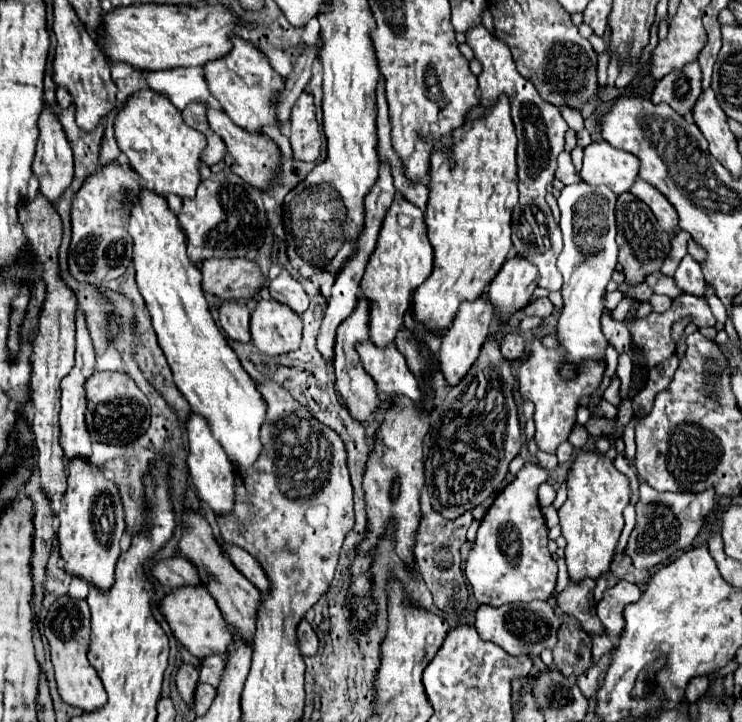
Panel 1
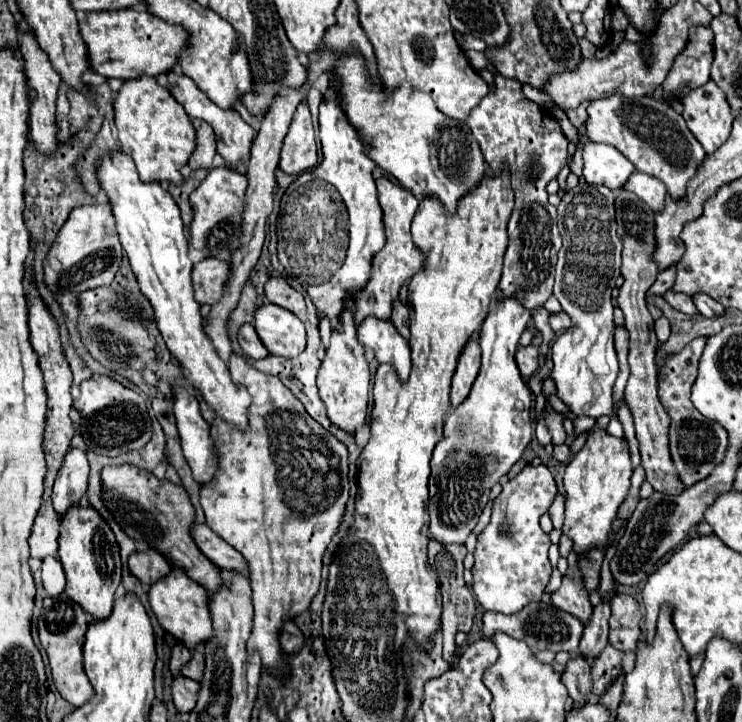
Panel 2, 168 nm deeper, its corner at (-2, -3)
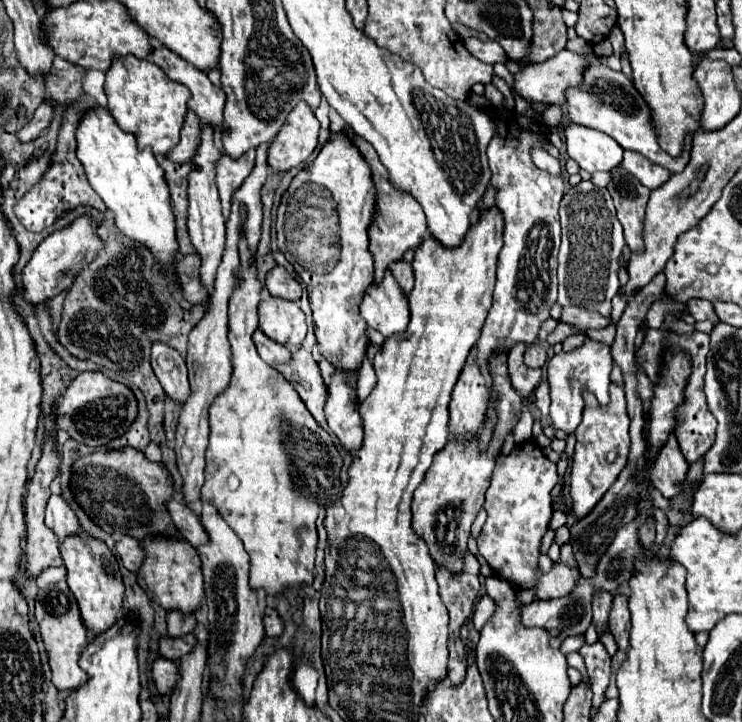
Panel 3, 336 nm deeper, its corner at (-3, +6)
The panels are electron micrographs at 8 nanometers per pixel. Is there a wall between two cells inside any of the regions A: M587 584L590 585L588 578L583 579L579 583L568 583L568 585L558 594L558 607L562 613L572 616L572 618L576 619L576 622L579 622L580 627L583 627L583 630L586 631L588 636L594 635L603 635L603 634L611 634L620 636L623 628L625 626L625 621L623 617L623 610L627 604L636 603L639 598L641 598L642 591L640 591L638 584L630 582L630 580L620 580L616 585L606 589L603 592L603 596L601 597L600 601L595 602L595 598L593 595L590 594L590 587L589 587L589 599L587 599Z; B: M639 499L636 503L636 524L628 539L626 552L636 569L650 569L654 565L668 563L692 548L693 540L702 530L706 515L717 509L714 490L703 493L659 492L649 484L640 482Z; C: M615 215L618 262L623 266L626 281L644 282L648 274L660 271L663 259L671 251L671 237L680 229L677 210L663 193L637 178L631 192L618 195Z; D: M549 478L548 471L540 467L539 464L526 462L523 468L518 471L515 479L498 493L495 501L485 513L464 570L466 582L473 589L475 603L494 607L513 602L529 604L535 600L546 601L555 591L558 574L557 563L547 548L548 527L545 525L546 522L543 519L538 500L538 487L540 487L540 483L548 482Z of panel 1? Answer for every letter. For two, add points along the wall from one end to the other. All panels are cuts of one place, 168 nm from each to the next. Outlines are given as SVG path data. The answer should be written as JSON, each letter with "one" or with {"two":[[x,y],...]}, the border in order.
{"A":{"two":[[596,602],[595,613],[606,633]]},"B":"one","C":{"two":[[629,192],[632,192],[648,207],[658,224],[670,237]]},"D":"one"}

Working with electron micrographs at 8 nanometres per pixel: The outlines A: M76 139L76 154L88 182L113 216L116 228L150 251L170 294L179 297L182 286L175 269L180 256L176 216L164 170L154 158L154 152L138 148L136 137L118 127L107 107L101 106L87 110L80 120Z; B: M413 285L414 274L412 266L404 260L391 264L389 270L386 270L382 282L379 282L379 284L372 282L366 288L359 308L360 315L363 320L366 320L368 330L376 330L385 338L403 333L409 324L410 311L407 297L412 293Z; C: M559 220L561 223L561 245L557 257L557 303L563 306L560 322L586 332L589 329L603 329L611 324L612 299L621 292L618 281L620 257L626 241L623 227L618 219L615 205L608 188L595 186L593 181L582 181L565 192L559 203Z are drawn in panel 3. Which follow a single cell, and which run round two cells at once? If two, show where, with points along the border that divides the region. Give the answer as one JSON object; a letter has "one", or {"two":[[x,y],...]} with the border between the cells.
{"A":"one","B":{"two":[[389,269],[394,282],[406,297]]},"C":{"two":[[563,307],[575,305],[589,311],[595,311],[603,318],[609,319]]}}

